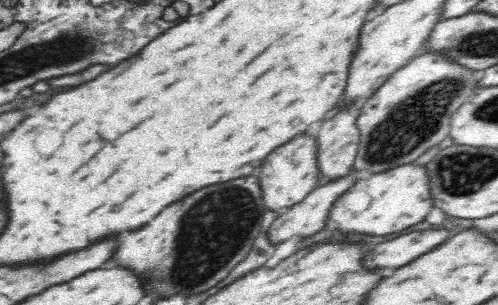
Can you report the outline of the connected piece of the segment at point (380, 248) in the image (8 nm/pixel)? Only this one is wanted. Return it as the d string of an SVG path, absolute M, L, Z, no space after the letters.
M434 228L422 230L422 232L410 232L404 236L398 236L390 242L382 242L374 246L374 254L370 258L372 266L382 268L394 268L404 266L418 256L434 250L442 242L450 238L450 230L434 230Z

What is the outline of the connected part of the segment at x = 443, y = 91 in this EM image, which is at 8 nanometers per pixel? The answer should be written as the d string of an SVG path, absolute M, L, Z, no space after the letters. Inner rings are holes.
M447 48L432 49L414 57L406 66L390 76L367 101L362 102L357 120L362 140L358 158L353 166L358 170L370 170L373 173L384 172L394 166L412 163L416 158L420 158L425 150L439 145L451 133L452 116L482 88L479 84L482 77L482 70L474 70L456 62Z

